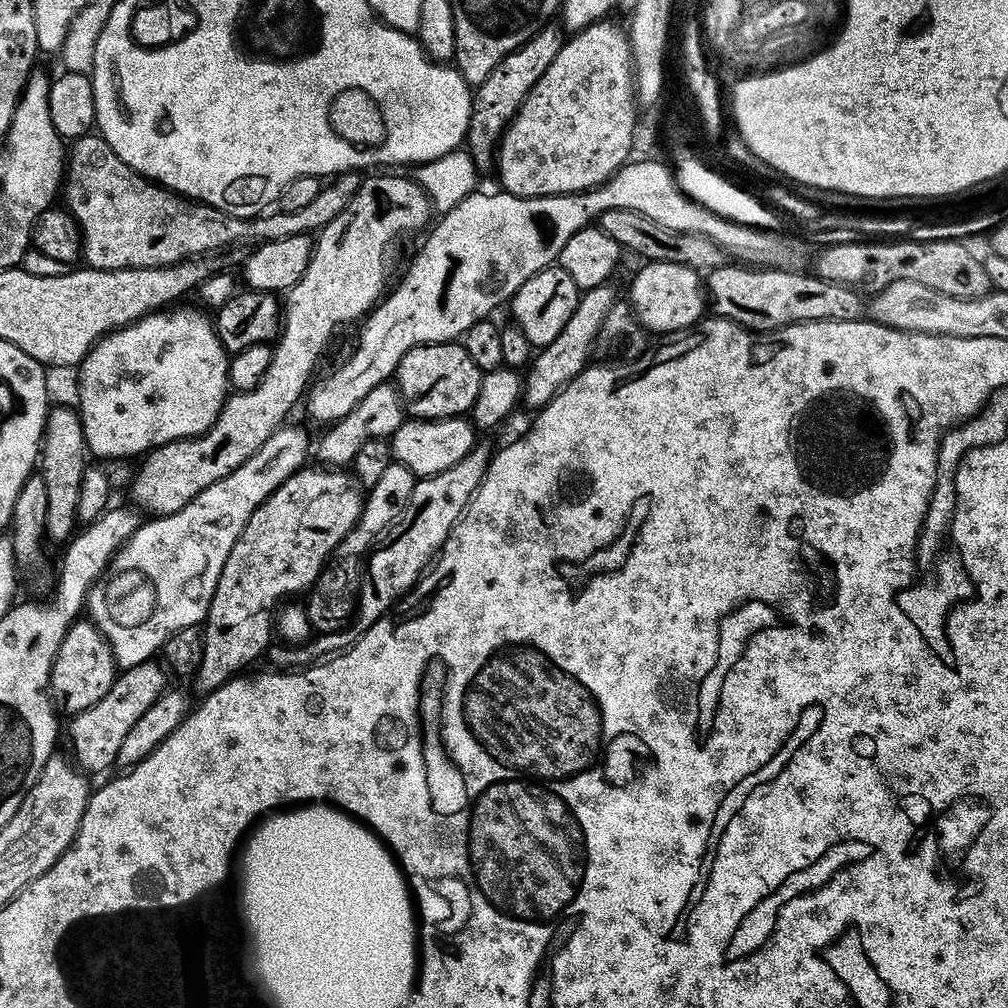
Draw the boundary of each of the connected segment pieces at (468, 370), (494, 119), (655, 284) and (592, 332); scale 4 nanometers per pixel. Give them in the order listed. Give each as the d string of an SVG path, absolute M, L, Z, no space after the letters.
M463 343L423 344L414 346L398 362L394 384L404 402L405 413L418 420L440 420L444 416L464 416L471 413L474 398L478 398L481 371L474 366Z
M545 26L527 40L516 52L510 53L475 89L472 98L472 124L468 127L466 150L472 156L477 169L491 169L498 155L500 139L508 124L516 116L517 110L524 104L524 99L534 90L538 78L550 70L550 62L558 58L558 50L562 50L566 39L563 27Z
M650 260L641 265L632 280L632 296L630 295L632 310L641 325L649 333L679 334L692 325L699 324L705 315L704 304L706 308L706 284L705 281L704 284L700 281L701 273L678 262Z
M608 284L587 289L581 295L574 314L570 314L570 322L562 326L562 334L558 334L554 342L543 345L527 365L522 376L522 400L525 405L528 403L532 410L546 407L578 373L589 367L588 355L591 354L592 347L598 344L602 318L606 318L610 306L616 299L618 299L618 292Z

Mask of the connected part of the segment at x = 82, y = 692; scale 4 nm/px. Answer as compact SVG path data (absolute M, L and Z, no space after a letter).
M77 618L68 627L62 638L62 646L54 658L54 666L48 675L48 695L57 713L71 718L82 710L94 706L114 686L118 675L118 665L108 639L101 634L95 624L87 618Z

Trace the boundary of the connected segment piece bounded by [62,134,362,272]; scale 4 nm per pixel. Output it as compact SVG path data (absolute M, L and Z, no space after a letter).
M99 134L80 136L71 145L66 156L66 175L62 181L62 196L65 196L66 207L80 224L82 241L82 260L89 268L102 270L118 270L119 268L165 268L171 264L180 264L183 260L191 260L205 254L219 253L219 248L228 248L231 244L240 244L243 240L263 242L290 238L294 234L315 234L325 228L342 210L346 210L346 202L354 198L362 176L359 171L341 172L331 182L325 183L319 194L302 210L293 212L269 211L267 214L241 218L231 216L209 204L201 204L199 200L189 200L171 188L163 187L147 176L134 171Z

